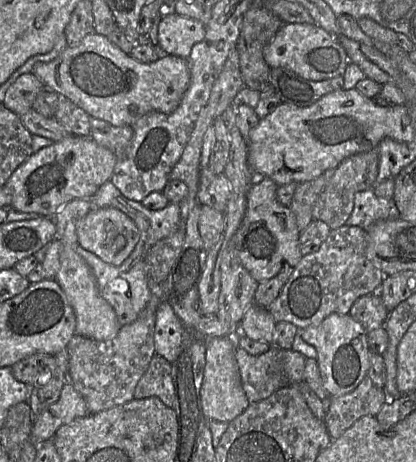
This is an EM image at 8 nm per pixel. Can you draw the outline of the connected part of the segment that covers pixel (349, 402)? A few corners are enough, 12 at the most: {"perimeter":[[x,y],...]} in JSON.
{"perimeter":[[368,375],[353,391],[330,398],[323,421],[332,440],[389,400]]}

